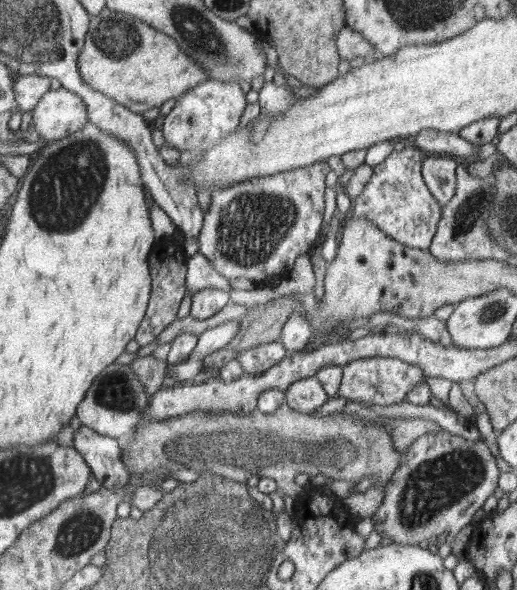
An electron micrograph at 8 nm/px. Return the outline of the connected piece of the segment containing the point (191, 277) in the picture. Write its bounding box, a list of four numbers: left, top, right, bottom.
[176,252,233,319]

